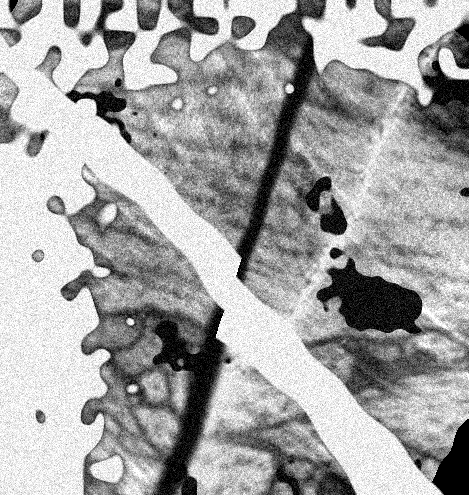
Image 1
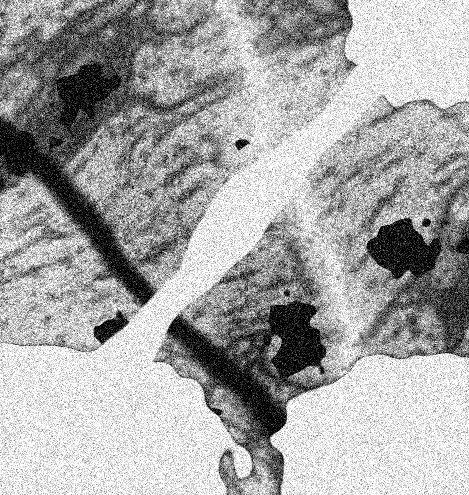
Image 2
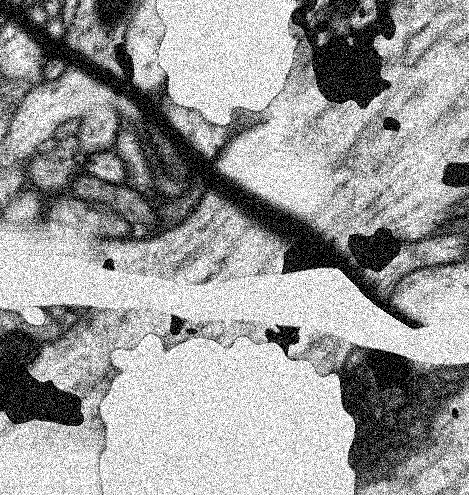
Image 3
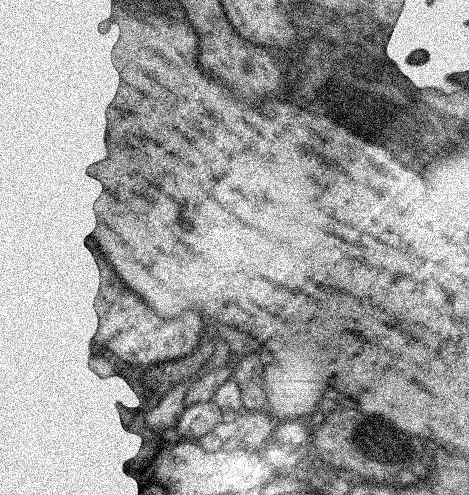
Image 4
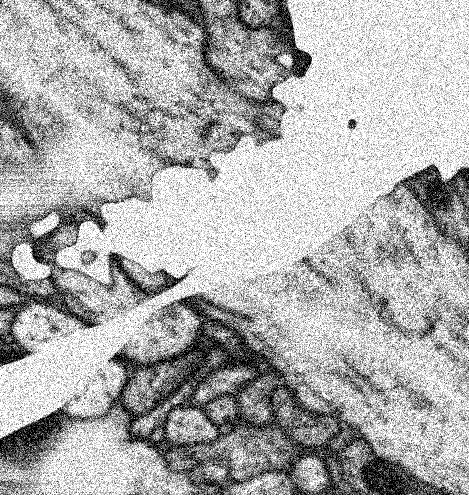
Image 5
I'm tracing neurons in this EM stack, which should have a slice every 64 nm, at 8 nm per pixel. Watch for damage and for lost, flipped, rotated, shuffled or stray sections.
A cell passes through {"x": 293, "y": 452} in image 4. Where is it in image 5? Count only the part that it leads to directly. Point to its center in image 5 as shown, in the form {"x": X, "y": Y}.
{"x": 275, "y": 486}

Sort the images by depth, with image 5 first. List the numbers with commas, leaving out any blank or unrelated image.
5, 2, 1, 3, 4

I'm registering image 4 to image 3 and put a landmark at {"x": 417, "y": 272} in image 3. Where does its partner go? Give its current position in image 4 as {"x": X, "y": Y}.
{"x": 233, "y": 21}

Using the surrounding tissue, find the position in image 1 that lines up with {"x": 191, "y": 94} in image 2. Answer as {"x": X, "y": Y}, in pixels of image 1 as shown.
{"x": 311, "y": 98}

